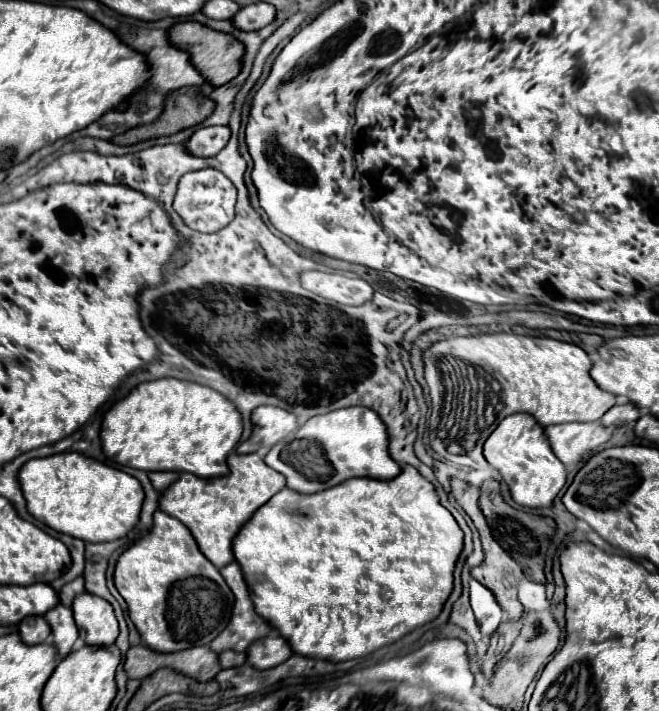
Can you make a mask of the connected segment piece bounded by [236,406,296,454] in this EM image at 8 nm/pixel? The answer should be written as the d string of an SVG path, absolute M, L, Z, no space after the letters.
M258 406L252 412L252 424L252 436L246 442L238 444L238 454L256 452L260 446L274 446L278 440L296 430L296 416L276 406Z

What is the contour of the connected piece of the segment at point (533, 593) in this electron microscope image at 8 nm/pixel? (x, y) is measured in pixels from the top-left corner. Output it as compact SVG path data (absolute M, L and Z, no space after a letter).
M528 578L520 580L518 600L524 606L524 610L548 610L548 600L546 600L544 586L538 584L538 582L532 582Z

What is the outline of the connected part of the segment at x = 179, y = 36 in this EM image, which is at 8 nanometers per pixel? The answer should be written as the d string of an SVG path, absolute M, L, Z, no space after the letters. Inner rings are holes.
M176 22L174 26L168 28L168 42L172 42L172 46L176 46L178 50L188 52L192 66L212 86L222 86L240 72L240 58L244 54L244 46L242 46L242 42L232 38L230 34L210 30L198 22Z

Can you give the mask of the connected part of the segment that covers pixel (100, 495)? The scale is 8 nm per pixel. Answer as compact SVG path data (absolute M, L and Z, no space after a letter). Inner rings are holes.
M78 452L32 458L18 470L18 482L28 512L38 522L84 542L110 542L126 536L138 522L144 502L144 490L134 476Z

